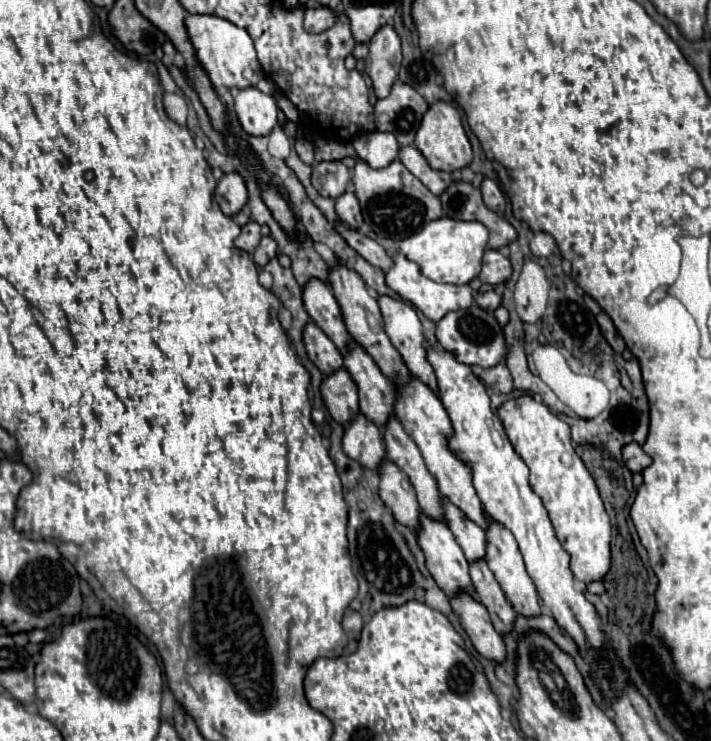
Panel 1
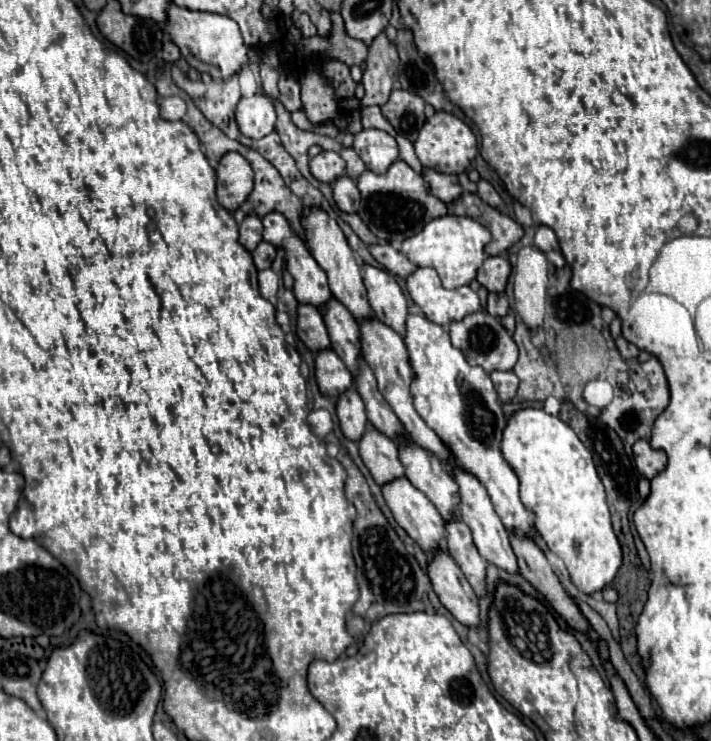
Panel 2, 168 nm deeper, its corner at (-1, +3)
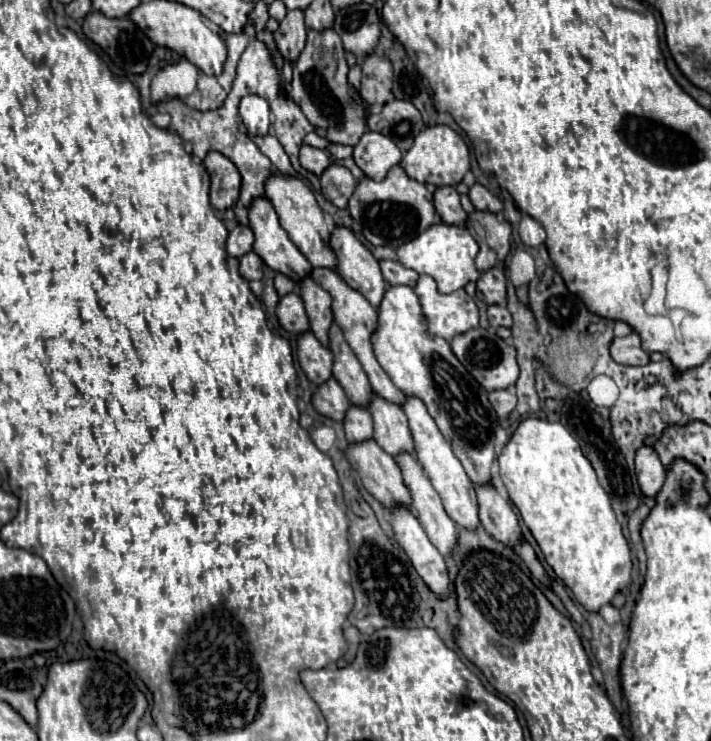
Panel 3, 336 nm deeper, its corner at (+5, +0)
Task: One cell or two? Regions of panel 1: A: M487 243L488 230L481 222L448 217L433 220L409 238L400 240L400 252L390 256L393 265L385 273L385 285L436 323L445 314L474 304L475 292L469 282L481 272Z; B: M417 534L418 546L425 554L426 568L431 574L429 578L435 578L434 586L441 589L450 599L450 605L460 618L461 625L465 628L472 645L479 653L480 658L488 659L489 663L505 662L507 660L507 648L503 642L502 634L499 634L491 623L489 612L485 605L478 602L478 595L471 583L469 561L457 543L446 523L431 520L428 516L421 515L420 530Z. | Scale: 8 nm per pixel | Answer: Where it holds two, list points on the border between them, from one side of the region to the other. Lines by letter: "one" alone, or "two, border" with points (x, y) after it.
A: two, border (400, 250), (425, 276), (444, 283), (468, 284)
B: two, border (476, 598), (462, 592), (450, 599)

